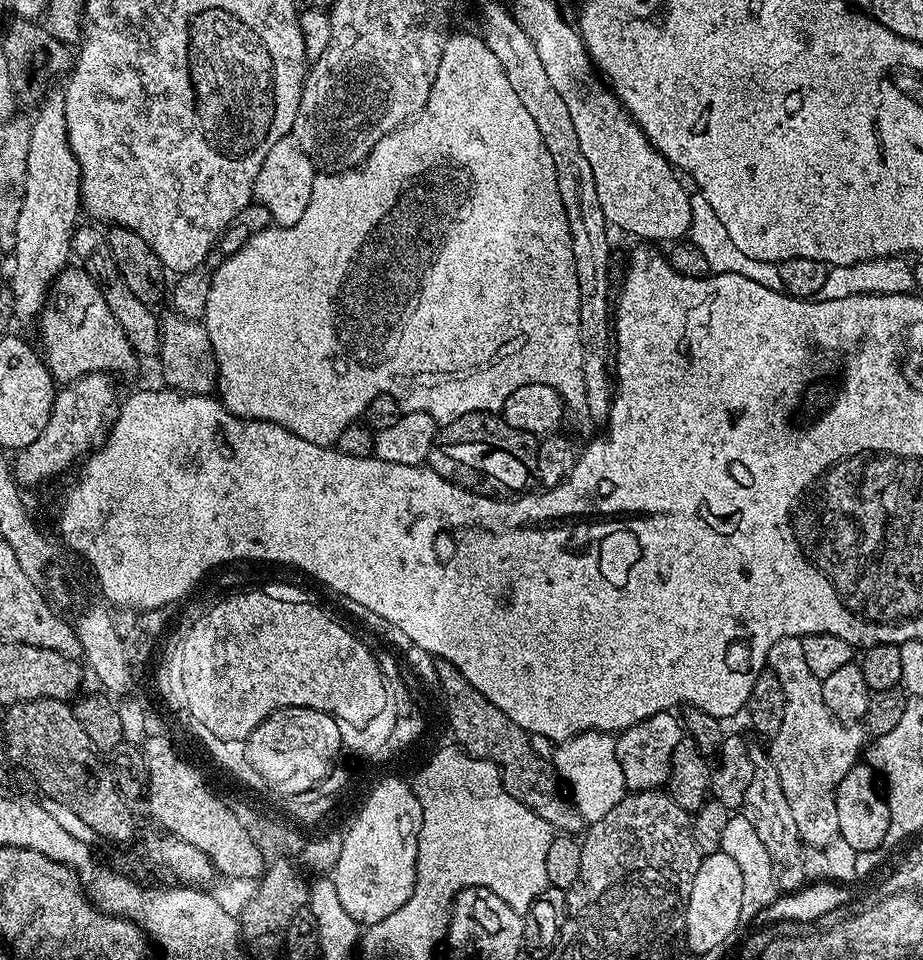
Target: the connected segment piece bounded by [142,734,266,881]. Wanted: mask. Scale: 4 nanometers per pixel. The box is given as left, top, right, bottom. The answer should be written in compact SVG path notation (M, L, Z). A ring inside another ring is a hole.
M149 735L142 749L148 767L146 793L148 792L149 814L175 839L190 842L190 846L202 850L202 854L210 858L213 869L221 877L259 881L266 869L262 850L255 845L254 838L250 838L250 834L242 830L241 823L234 818L234 814L227 808L225 801L212 793L212 788L204 781L203 774L186 757L180 756L179 750L164 736Z

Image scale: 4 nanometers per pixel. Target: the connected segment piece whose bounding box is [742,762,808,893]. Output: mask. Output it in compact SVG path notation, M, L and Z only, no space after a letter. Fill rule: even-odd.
M771 762L757 763L754 770L754 782L750 782L750 787L746 790L742 814L754 826L755 833L770 854L777 889L781 893L788 893L803 888L808 880L804 869L806 848L800 839L798 825L794 823L794 814L790 814L786 794L782 794L782 782L778 782L778 770L774 770Z

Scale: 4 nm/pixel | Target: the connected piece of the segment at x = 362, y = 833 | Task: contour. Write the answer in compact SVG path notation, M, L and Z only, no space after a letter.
M392 776L389 780L384 780L368 797L364 800L364 805L360 808L360 813L352 820L352 825L346 831L346 862L348 860L348 892L346 888L346 905L351 919L356 919L361 926L371 926L382 922L382 918L390 918L390 914L394 914L394 910L398 910L398 906L402 906L410 898L410 894L416 885L416 863L418 862L418 838L422 830L422 806L416 797L416 789L411 783L408 784L398 777Z

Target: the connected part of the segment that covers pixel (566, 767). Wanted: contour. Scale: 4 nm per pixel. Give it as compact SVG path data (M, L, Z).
M584 732L570 740L565 740L554 757L554 765L559 779L572 793L570 799L588 822L601 820L626 794L622 766L616 753L616 736L607 732Z

